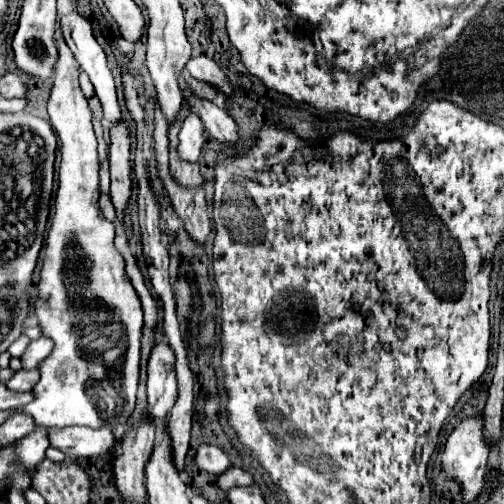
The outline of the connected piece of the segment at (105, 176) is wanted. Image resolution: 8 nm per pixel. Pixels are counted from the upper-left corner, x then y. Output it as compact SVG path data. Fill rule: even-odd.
M109 155L102 163L99 171L99 186L100 195L109 194L110 178L109 178Z

